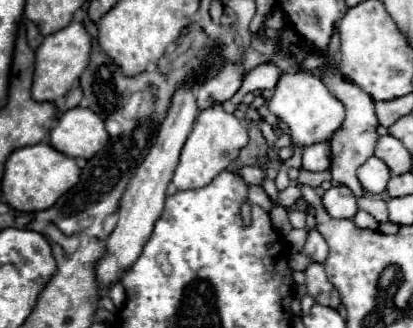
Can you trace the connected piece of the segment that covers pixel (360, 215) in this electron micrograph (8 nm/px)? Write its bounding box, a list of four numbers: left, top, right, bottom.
[353,210,379,230]

